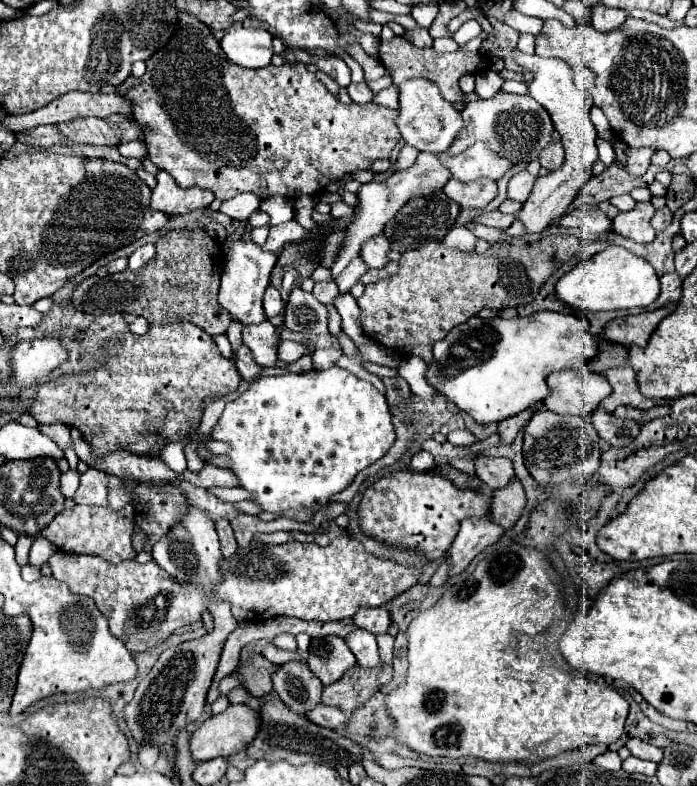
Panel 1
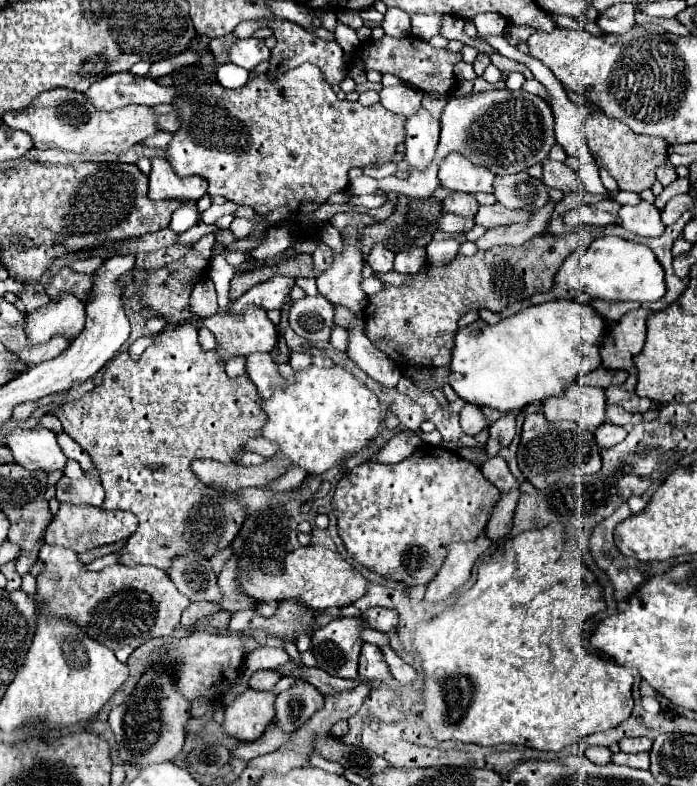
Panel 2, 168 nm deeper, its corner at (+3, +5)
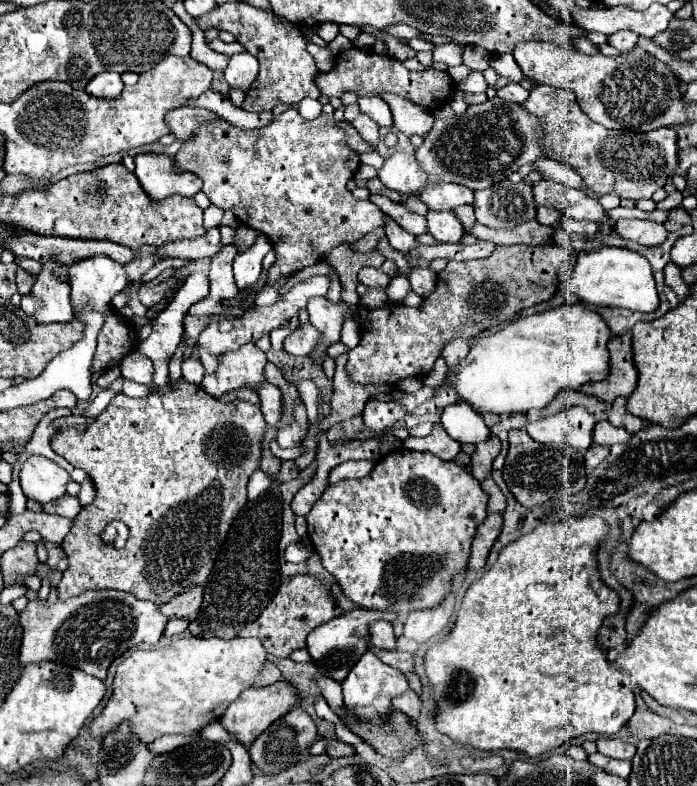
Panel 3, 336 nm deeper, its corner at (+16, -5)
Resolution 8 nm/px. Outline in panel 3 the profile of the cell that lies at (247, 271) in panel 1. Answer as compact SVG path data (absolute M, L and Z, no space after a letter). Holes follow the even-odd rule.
M250 343L246 347L240 347L240 351L230 351L228 355L220 357L218 371L206 375L200 387L216 399L240 387L256 389L266 381L264 365L266 355L254 343Z

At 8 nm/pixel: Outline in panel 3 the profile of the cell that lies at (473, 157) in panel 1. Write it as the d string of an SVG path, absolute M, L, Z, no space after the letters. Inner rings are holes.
M440 183L426 187L420 193L420 199L432 211L454 211L458 205L472 205L474 193L468 187L460 187L456 183Z

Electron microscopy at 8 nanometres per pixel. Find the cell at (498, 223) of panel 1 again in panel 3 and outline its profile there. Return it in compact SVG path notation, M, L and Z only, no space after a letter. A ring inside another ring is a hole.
M528 221L520 227L514 227L514 229L490 229L490 227L484 227L480 223L476 223L472 227L472 235L476 239L484 239L484 241L492 241L496 245L516 245L516 243L522 243L522 245L544 245L550 235L552 235L552 227L546 227L546 225L540 225L538 221Z

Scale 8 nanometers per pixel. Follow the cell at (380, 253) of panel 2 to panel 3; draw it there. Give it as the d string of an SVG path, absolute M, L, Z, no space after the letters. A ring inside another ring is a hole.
M364 267L360 273L360 283L364 283L366 287L376 287L376 289L386 289L390 283L390 277L382 271L382 269L372 269L372 267Z

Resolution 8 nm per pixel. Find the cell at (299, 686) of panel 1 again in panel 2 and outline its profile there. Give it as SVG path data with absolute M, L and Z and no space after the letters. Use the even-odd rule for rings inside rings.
M297 679L287 691L277 695L277 723L285 731L297 731L323 705L323 695L309 681Z

